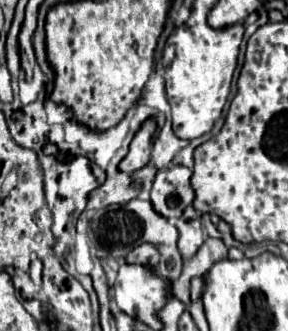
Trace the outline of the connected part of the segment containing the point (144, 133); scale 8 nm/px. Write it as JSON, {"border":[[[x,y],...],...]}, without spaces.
{"border":[[[150,118],[144,122],[130,143],[127,156],[121,160],[119,170],[121,172],[135,172],[149,164],[151,160],[152,136],[156,130],[156,122]]]}

